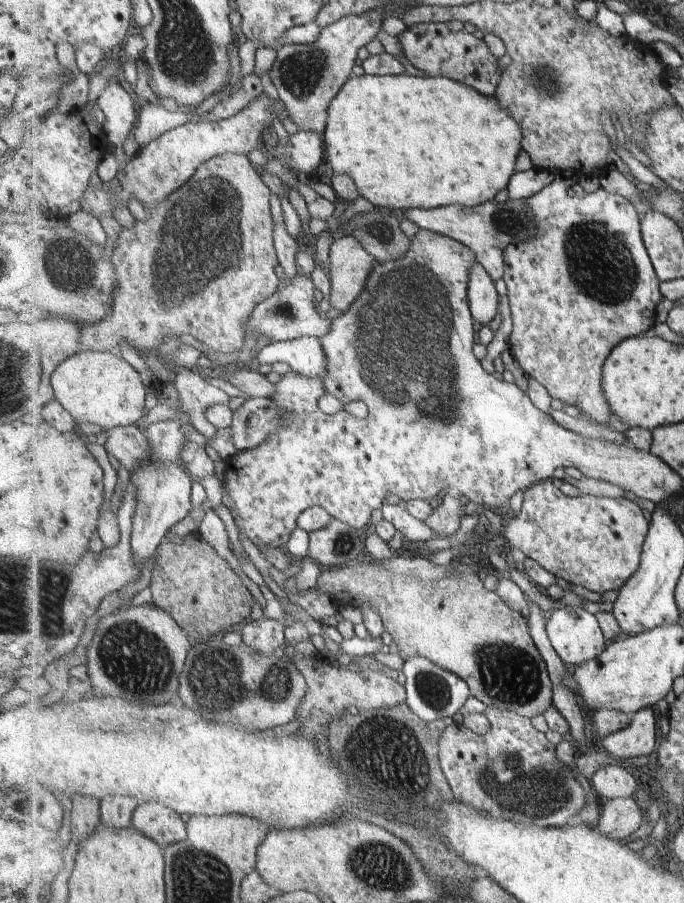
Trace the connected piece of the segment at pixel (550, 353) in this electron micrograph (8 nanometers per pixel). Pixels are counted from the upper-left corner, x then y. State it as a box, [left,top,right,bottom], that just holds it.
[503,169,664,424]

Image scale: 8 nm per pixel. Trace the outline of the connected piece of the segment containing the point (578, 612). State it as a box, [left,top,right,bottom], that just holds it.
[546,605,606,667]

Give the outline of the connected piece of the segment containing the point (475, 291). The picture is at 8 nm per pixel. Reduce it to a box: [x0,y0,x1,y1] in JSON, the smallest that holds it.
[467,263,501,326]

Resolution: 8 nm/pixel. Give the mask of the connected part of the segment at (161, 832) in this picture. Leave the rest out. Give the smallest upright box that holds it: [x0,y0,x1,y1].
[132,801,187,848]

